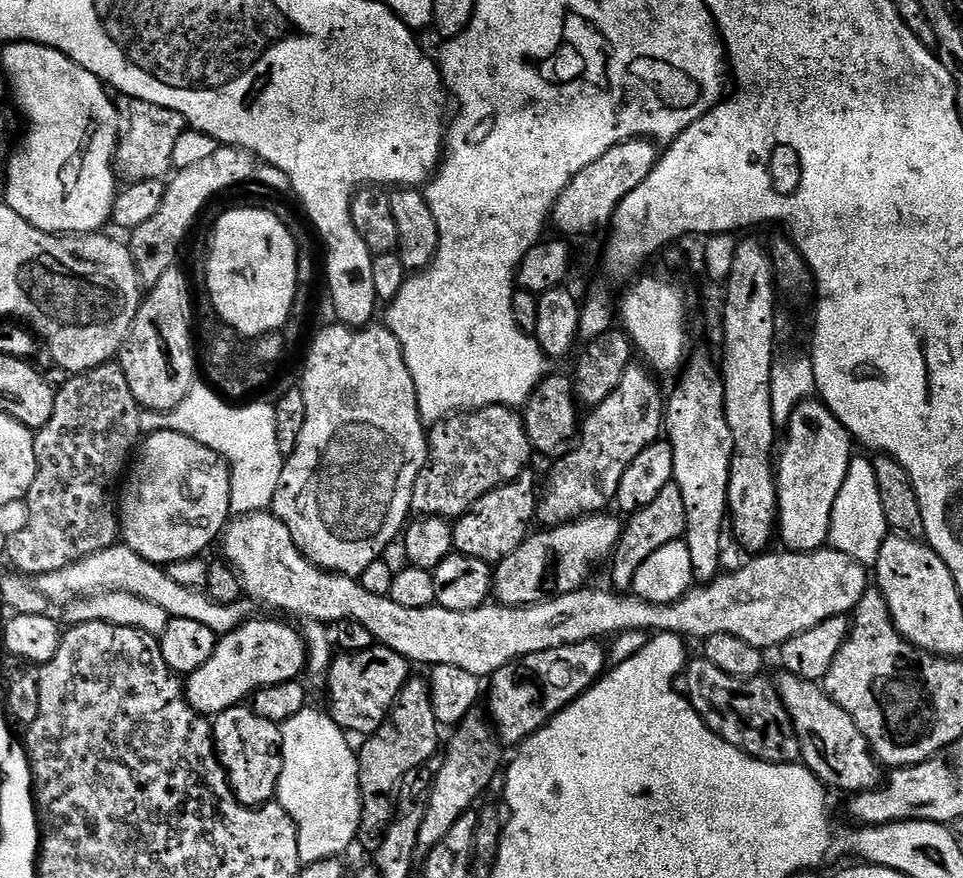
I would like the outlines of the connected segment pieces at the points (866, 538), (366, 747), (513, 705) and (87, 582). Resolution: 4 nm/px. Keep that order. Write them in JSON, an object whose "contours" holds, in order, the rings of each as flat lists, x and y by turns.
{"contours":[[[853,455,846,482,842,482,838,505,838,550,865,566,875,565,882,550,884,540,890,534,886,514,882,510,882,494,878,492,878,478,874,476,874,466,869,457]],[[413,675,402,686,402,690,400,691,400,693,398,694,398,698,396,699,396,705,393,706,392,711,388,714,388,717,384,719,384,725,382,725,382,727,376,732,371,733,371,735,369,735,367,739,365,739,368,741,366,741,365,744,362,746,359,745,358,748,358,759,360,761,360,797,364,800,364,814,360,819,360,835,358,837,359,843,361,845,364,843,365,846,369,848,369,850,375,850,379,848,381,842,383,842,384,840,384,834,385,832,387,832,389,824,393,823,394,813,397,811,398,808,397,801,394,799,394,797,397,795,396,787,398,787,404,779,405,783,405,781,407,781,409,777,411,777,413,773,415,773,417,770,420,770,420,768,423,769,425,765,427,765,428,761,433,759,433,757,437,755,438,749,441,747,442,744,442,736,440,740,440,731,442,731,442,725,440,724,438,718,435,716,434,702,432,701,431,686,429,684,429,681,425,679,425,677,423,680,422,677]],[[587,640,581,644,542,650,538,654,526,654,521,660,511,660,492,673,490,716,505,745,516,746,527,740,605,675,604,648,600,644,603,643]],[[113,546,95,552,62,570,35,577,34,583,46,599,56,606,60,603,63,605,73,598,95,596,97,592,126,592,154,602,154,606,162,609,171,619,190,618,190,622,202,622,202,626,210,626,210,630,218,634,232,632,250,616,244,602,223,604,199,587,182,585,170,578,161,565,134,554,134,550,127,546]]]}

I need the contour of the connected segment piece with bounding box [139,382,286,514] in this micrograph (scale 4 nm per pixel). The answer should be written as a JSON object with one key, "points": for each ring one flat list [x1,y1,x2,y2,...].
{"points":[[197,382,172,411,143,409,139,416,140,431,146,436,164,431,186,434,227,460,228,467,232,469,233,513,247,514,271,509,286,459,280,452,275,407,269,403,248,404,239,408,222,400,214,391,209,383]]}

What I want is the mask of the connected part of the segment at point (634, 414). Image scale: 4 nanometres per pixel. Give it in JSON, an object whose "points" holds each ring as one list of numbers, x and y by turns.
{"points":[[636,362,628,367,626,374,622,374,618,390,595,405,589,416,583,417,575,448,555,461,556,469,538,504,538,516,541,521,545,520,545,525,566,524,589,514,603,513,607,509,604,507,616,499,618,482,622,482,626,466,630,466,646,446,661,439,666,396,660,393,657,377,647,367,644,368,639,368]]}

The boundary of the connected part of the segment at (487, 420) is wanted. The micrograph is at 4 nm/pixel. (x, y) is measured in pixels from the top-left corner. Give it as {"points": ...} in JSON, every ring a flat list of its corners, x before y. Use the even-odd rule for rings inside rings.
{"points":[[505,404,457,412,431,425,428,432,428,467,420,476,412,512,421,517,459,518,490,490,518,479,534,457,523,415]]}

